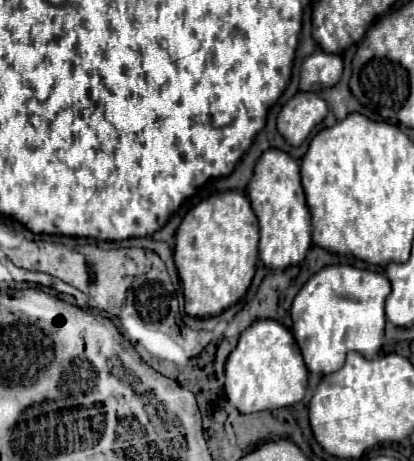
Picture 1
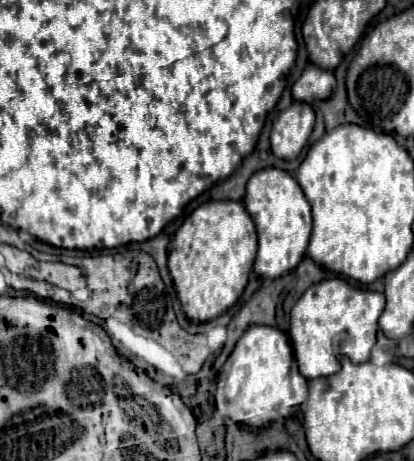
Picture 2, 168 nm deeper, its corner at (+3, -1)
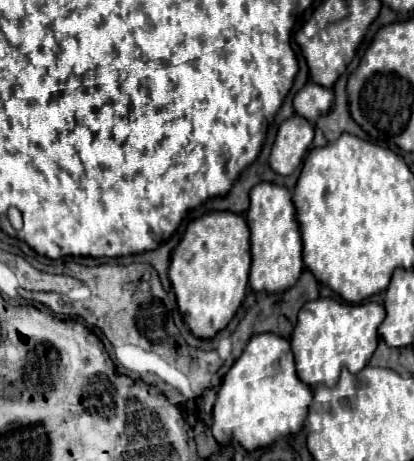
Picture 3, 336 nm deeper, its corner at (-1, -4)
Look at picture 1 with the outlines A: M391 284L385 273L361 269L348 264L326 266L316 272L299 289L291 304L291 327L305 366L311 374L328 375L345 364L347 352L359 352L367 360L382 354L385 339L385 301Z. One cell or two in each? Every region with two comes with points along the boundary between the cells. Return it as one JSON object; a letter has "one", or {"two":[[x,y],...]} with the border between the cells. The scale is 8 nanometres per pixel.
{"A":"one"}

